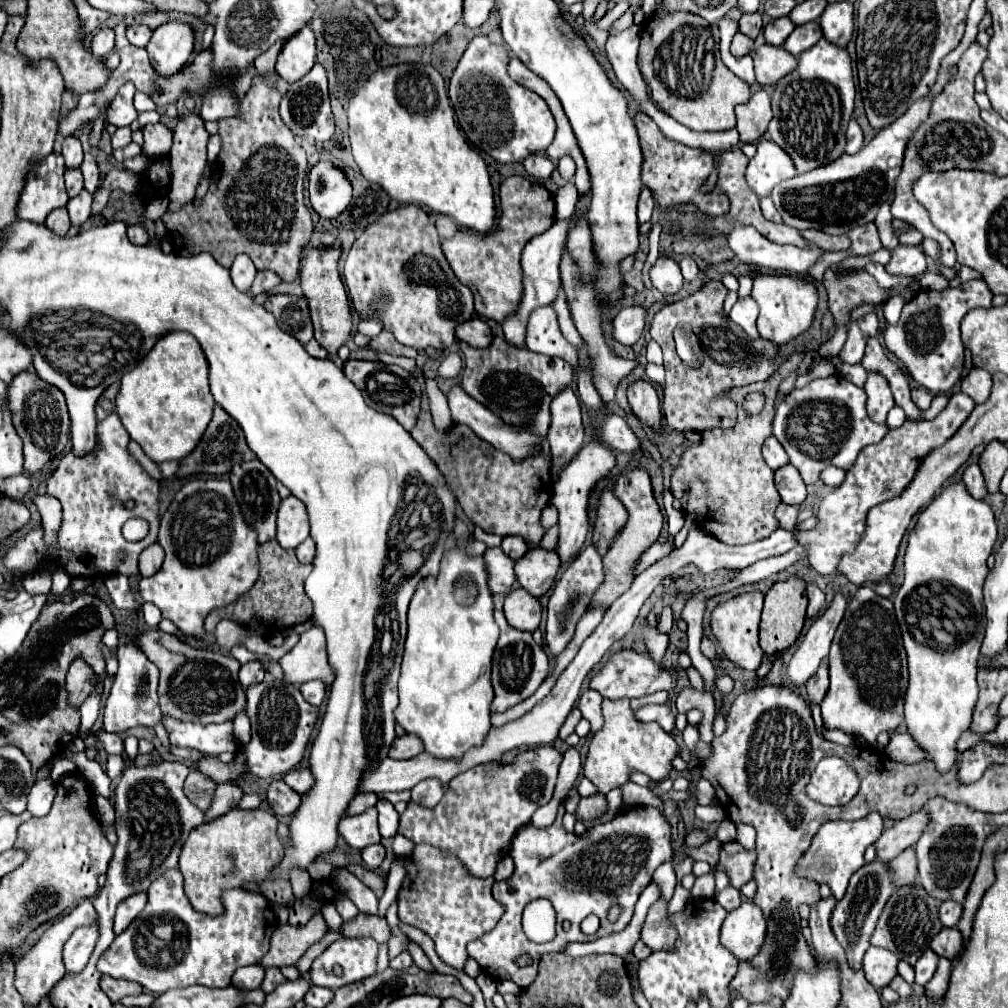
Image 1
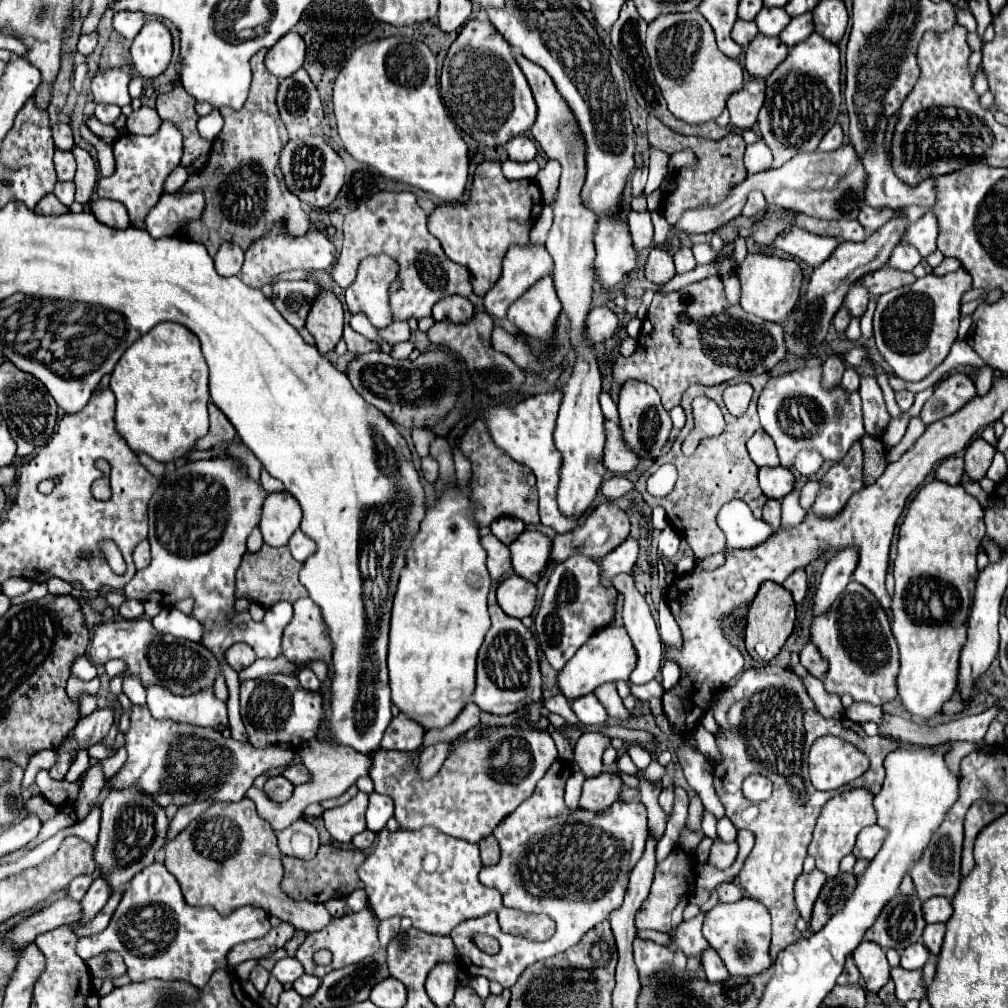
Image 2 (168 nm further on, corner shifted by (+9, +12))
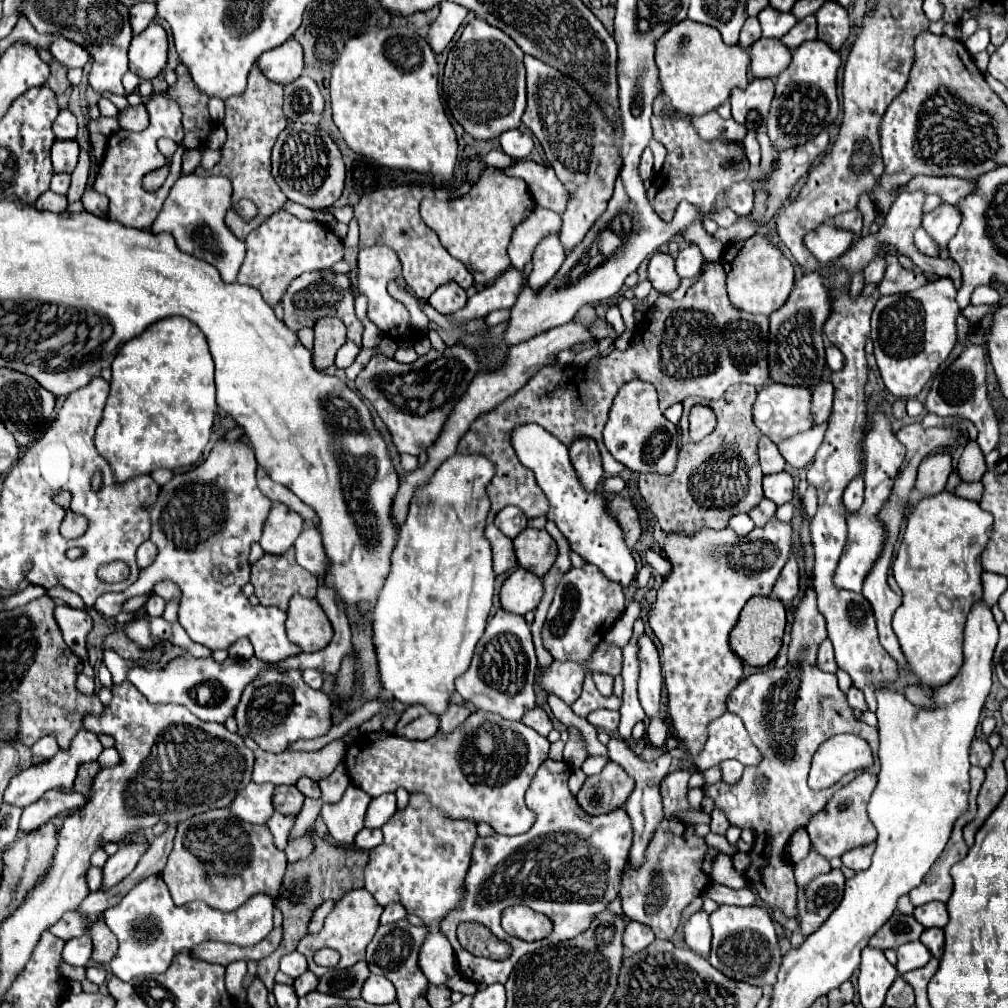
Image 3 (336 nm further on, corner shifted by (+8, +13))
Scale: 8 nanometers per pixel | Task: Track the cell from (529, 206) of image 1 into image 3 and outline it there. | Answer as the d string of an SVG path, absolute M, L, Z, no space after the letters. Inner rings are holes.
M486 165L482 169L480 179L474 183L468 195L456 201L440 201L436 197L428 197L420 205L424 223L432 231L436 231L440 243L454 259L462 261L468 269L472 267L470 273L478 285L492 283L500 273L504 273L510 267L506 249L510 245L514 227L522 223L532 209L534 199L524 179L508 177L502 169L496 169L492 165Z

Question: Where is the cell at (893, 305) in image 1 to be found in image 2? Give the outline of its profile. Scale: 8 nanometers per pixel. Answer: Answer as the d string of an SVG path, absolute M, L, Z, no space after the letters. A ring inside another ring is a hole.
M875 298L869 302L869 310L863 314L863 318L861 318L861 336L867 340L867 338L871 338L873 336L873 332L871 332L871 318L873 318L873 310L875 310Z

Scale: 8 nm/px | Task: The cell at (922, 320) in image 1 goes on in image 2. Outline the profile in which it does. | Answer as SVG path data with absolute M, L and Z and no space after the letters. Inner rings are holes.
M957 270L947 276L935 276L927 274L925 278L919 278L911 286L903 286L897 290L891 290L877 300L877 308L873 314L873 336L879 354L885 358L885 362L891 366L893 374L905 382L919 382L925 376L929 376L949 354L951 344L957 340L959 330L959 308L961 308L961 296L971 288L971 276L967 270Z

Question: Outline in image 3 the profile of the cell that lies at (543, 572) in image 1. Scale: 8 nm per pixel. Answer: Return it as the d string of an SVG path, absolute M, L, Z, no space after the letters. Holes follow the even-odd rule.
M526 527L514 539L514 551L516 551L518 565L534 573L536 577L544 577L544 573L554 565L558 555L556 543L548 535L548 531L530 529L530 527Z

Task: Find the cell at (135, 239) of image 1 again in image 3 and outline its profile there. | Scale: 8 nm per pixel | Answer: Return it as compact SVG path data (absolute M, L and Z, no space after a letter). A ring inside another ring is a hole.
M86 191L82 197L82 203L88 213L94 213L96 217L102 217L102 219L108 217L108 197L104 197L96 191Z

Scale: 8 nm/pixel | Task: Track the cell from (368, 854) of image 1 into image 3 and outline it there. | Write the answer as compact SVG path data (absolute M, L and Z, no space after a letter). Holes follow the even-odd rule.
M362 829L362 831L356 835L354 845L356 845L358 849L370 851L370 849L374 849L376 845L380 845L380 841L382 841L382 831L380 831L380 829Z

